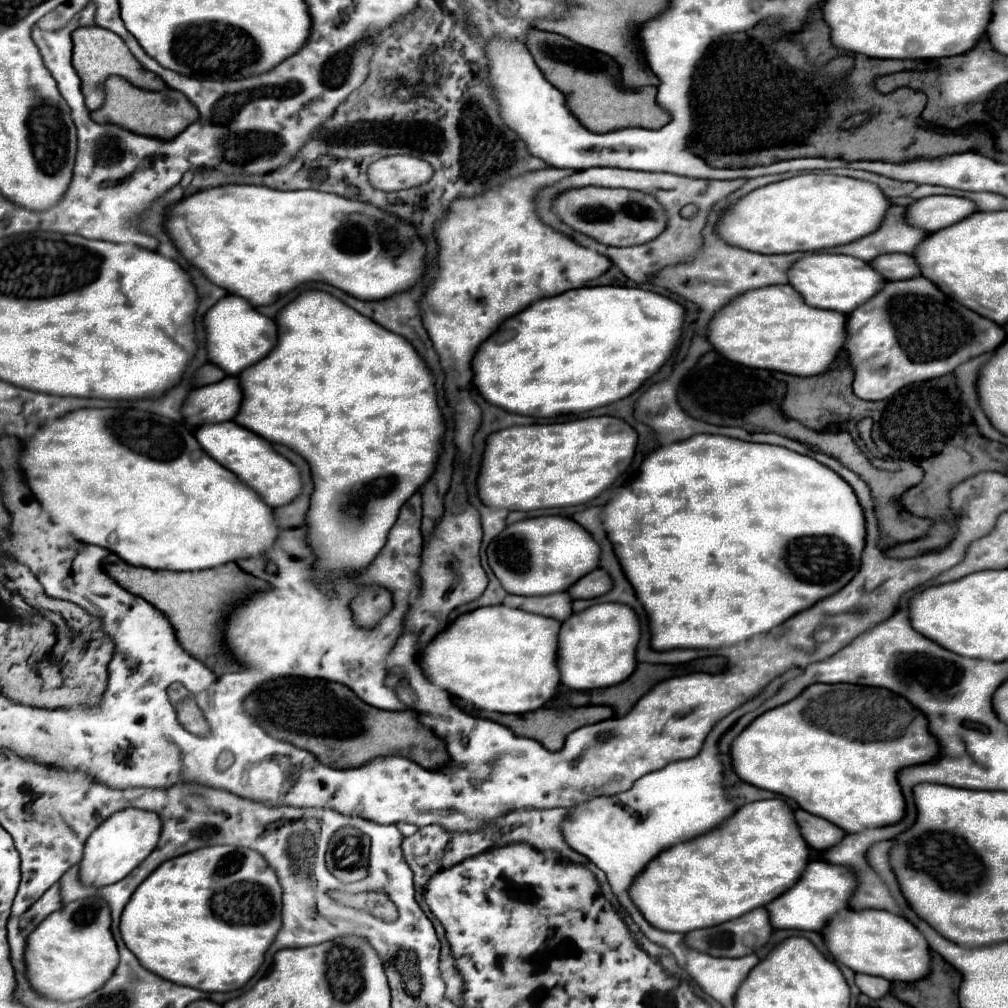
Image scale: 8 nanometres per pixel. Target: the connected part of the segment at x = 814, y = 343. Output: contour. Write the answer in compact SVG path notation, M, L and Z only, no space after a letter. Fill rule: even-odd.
M768 286L734 298L710 322L708 340L724 358L748 368L764 368L794 376L818 376L832 368L844 350L846 314L808 306L790 286Z

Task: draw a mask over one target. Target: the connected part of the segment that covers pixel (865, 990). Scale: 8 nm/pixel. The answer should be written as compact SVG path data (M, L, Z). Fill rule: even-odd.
M856 974L856 984L862 990L862 994L880 1000L886 994L890 994L890 982L884 978L876 978L876 976L866 976L866 974Z

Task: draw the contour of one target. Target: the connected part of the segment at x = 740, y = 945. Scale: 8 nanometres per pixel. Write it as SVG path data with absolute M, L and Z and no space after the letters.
M756 908L744 916L740 916L740 920L730 920L724 924L718 924L714 928L702 928L702 930L694 930L686 934L686 942L690 948L696 948L700 952L706 952L710 956L726 956L726 958L740 958L740 956L748 956L754 954L756 950L760 950L764 944L770 942L772 938L772 924L770 924L770 916L766 908Z

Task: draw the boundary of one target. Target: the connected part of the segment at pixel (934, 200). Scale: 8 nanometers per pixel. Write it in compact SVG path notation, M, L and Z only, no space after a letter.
M928 196L908 206L906 220L912 226L924 228L928 232L936 232L964 220L966 216L972 216L974 212L978 212L976 204L972 204L972 200L968 198Z

